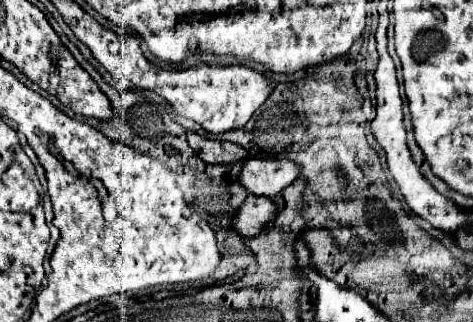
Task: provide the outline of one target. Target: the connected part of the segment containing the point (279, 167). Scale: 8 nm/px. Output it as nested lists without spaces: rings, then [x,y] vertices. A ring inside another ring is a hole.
[[[251,157],[243,163],[237,179],[251,195],[273,199],[299,177],[299,169],[301,167],[289,159]]]

